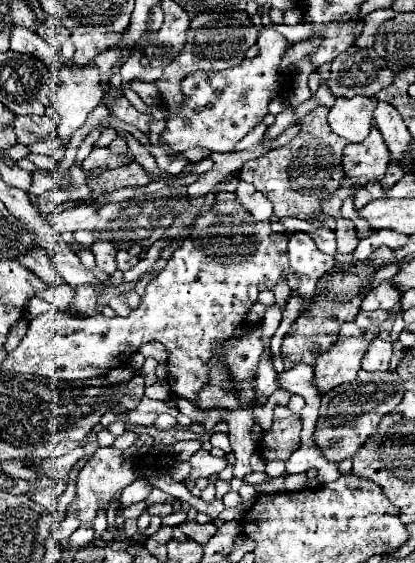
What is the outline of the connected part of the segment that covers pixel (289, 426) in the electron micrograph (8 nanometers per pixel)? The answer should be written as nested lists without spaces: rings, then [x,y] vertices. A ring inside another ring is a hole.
[[[277,407],[275,415],[273,415],[273,427],[261,439],[261,441],[265,441],[265,455],[261,449],[261,441],[257,445],[261,457],[265,461],[269,461],[269,459],[287,461],[291,457],[291,453],[297,451],[301,445],[301,437],[299,437],[301,425],[303,425],[303,421],[299,415],[291,413],[287,407]]]

